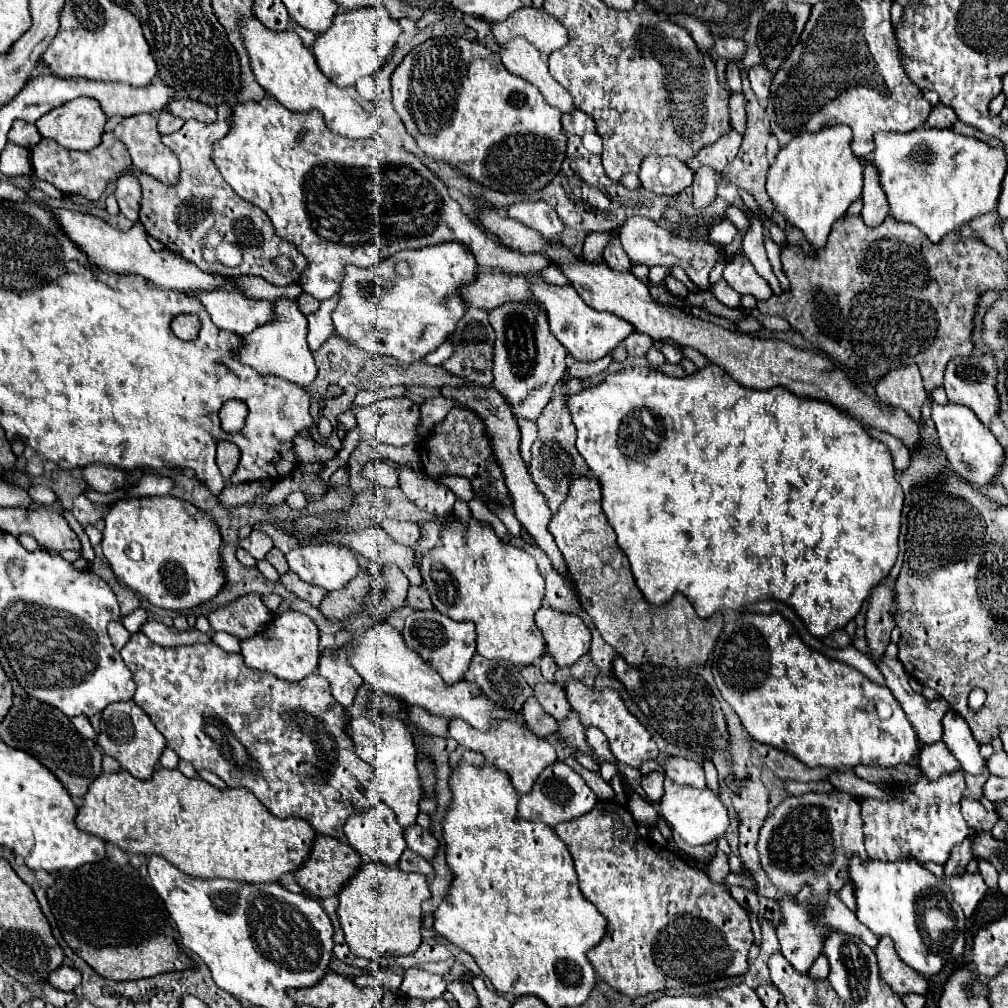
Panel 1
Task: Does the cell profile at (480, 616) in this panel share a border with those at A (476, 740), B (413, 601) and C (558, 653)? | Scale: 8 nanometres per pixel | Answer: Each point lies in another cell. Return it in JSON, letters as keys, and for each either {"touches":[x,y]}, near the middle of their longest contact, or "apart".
{"A":"apart","B":{"touches":[429,594]},"C":{"touches":[539,630]}}

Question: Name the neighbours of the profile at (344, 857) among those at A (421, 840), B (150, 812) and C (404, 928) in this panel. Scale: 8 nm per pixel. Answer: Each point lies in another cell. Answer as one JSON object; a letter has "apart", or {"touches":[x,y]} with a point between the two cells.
{"A":"apart","B":{"touches":[307,856]},"C":{"touches":[349,878]}}

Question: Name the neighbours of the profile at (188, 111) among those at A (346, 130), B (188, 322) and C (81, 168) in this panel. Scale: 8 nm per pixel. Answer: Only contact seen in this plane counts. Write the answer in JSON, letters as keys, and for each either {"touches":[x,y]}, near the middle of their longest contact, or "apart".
{"A":"apart","B":"apart","C":"apart"}

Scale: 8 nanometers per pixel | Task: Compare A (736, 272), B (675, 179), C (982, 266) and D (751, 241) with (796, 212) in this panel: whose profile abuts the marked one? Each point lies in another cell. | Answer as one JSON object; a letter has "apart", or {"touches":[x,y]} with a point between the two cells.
{"A":"apart","B":"apart","C":{"touches":[829,232]},"D":"apart"}

